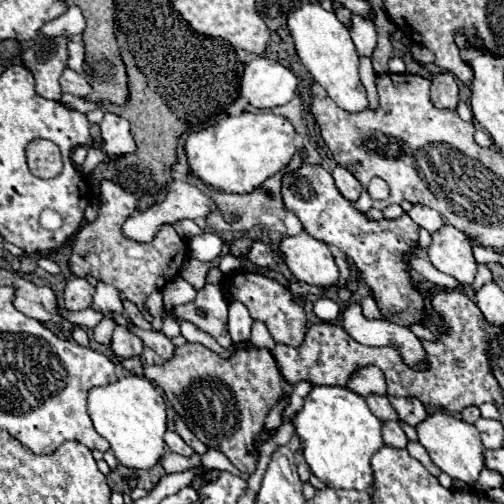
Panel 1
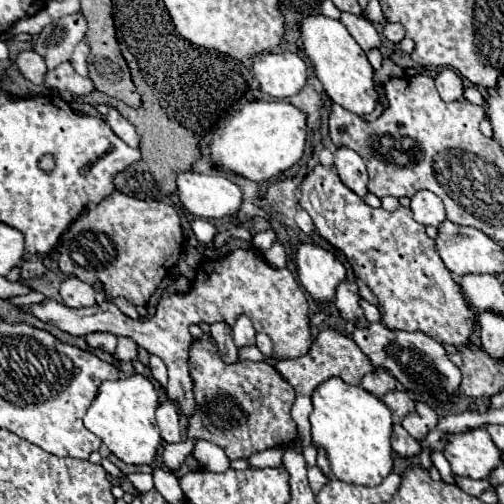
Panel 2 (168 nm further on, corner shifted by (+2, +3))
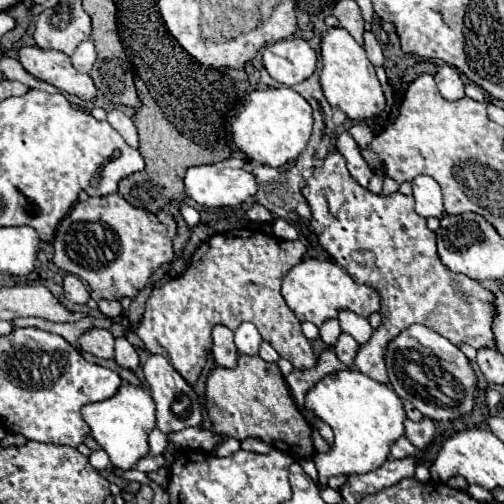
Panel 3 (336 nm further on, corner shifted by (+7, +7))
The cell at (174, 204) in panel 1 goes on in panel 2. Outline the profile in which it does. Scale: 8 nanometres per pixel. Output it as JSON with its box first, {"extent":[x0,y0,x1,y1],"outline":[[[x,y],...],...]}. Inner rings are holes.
{"extent":[178,171,242,219],"outline":[[[194,171],[178,175],[178,197],[192,215],[204,219],[234,215],[242,205],[242,189],[228,177]]]}

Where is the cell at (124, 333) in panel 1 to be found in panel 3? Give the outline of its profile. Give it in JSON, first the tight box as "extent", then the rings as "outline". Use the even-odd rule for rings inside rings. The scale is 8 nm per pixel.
{"extent":[115,337,139,371],"outline":[[[125,337],[115,339],[115,361],[117,361],[119,367],[129,369],[129,371],[135,371],[137,365],[139,365],[137,351],[133,349],[133,345]]]}

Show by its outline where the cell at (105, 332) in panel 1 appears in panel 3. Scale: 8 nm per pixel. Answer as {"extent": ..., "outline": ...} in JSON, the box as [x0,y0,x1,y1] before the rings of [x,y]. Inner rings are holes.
{"extent":[77,329,115,359],"outline":[[[91,329],[89,333],[81,335],[77,341],[77,345],[83,351],[89,351],[89,353],[103,357],[103,359],[113,357],[113,343],[115,343],[115,337],[107,329]]]}

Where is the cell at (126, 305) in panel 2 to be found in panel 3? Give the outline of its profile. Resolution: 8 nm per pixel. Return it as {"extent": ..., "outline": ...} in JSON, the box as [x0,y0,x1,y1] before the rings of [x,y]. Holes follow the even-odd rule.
{"extent":[99,299,123,317],"outline":[[[101,299],[101,301],[99,301],[99,311],[101,311],[103,315],[107,315],[107,317],[119,317],[121,311],[123,311],[123,307],[121,307],[119,301]]]}

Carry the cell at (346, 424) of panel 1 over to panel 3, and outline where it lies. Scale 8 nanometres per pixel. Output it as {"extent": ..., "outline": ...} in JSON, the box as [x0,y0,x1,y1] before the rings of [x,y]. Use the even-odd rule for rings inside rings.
{"extent":[301,369,405,487],"outline":[[[351,369],[325,375],[307,393],[301,413],[309,423],[315,423],[319,419],[327,423],[335,433],[335,447],[323,455],[313,457],[323,487],[327,487],[327,479],[333,475],[371,473],[373,469],[381,467],[389,457],[391,443],[405,433],[405,411],[397,393],[387,385],[381,385],[367,375]]]}

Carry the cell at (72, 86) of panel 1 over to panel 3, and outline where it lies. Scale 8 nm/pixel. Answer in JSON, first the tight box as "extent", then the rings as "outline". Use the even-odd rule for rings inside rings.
{"extent":[19,47,97,101],"outline":[[[21,47],[19,61],[33,77],[55,85],[59,91],[77,95],[79,99],[85,99],[85,101],[93,99],[97,93],[93,79],[85,73],[79,73],[71,65],[71,59],[61,51]]]}

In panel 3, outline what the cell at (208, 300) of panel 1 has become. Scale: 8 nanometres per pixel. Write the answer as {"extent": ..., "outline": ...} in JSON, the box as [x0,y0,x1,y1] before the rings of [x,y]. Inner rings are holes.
{"extent":[213,325,237,367],"outline":[[[223,325],[213,327],[213,357],[215,363],[221,367],[235,367],[237,365],[237,347],[233,343],[233,331],[225,329]]]}

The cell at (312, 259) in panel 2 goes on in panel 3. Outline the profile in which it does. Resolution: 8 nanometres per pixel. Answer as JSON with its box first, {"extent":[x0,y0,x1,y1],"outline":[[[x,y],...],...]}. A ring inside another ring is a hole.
{"extent":[281,257,379,327],"outline":[[[315,257],[303,259],[285,275],[281,293],[299,321],[311,321],[317,327],[321,327],[323,321],[337,317],[339,309],[351,309],[361,317],[369,317],[373,311],[379,311],[379,295],[371,287],[355,283],[339,265],[331,261],[319,261]]]}

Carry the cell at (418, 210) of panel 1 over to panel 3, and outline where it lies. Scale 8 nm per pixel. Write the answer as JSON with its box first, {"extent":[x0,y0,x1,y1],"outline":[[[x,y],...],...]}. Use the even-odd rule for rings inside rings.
{"extent":[411,175,443,217],"outline":[[[419,175],[411,181],[413,197],[415,197],[415,213],[421,217],[443,217],[443,199],[441,187],[435,179],[427,175]]]}

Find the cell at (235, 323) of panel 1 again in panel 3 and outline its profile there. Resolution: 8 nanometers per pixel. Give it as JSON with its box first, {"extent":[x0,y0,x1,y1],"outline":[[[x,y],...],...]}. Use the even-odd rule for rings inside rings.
{"extent":[235,323,263,355],"outline":[[[241,323],[235,329],[235,345],[237,345],[239,353],[243,353],[243,355],[257,355],[261,341],[263,339],[253,323]]]}

